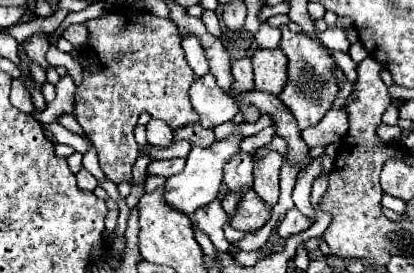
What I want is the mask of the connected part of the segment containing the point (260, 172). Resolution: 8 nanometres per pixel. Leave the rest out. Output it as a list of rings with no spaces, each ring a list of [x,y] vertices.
[[[271,151],[261,161],[261,165],[255,167],[253,191],[271,207],[277,203],[277,197],[279,197],[279,169],[281,169],[281,163],[283,163],[283,157],[277,151]]]

